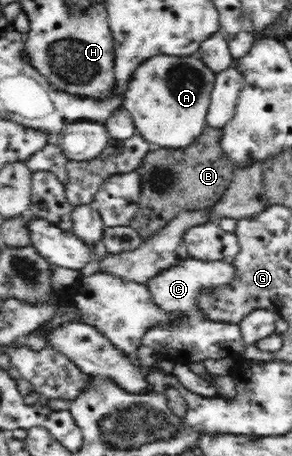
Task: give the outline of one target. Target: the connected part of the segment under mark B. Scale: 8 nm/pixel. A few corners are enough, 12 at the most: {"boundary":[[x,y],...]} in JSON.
{"boundary":[[221,128],[148,151],[137,169],[146,240],[180,212],[214,207],[235,162]]}

